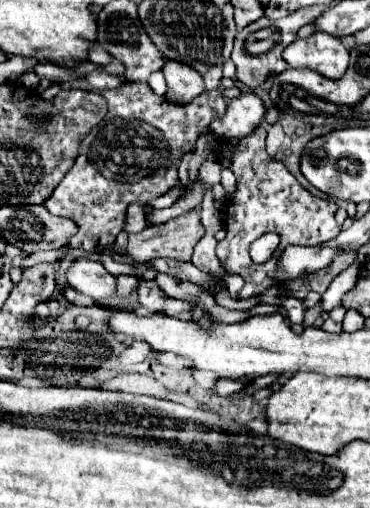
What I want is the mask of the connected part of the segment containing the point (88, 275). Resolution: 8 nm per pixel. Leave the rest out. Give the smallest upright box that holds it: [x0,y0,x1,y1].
[66,257,116,301]

